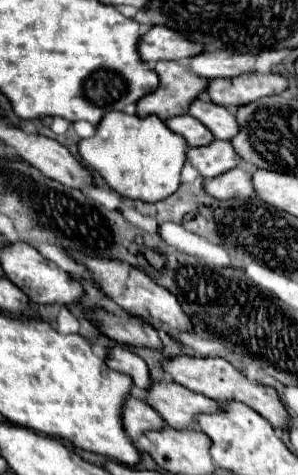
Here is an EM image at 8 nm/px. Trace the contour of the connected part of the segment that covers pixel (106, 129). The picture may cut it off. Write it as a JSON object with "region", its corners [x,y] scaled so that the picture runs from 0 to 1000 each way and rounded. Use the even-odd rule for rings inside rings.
{"region":[[[366,234],[326,267],[326,284],[265,301],[265,322],[399,411],[520,427],[560,419],[601,398],[628,309],[621,293],[581,280],[527,242],[460,246]]]}

